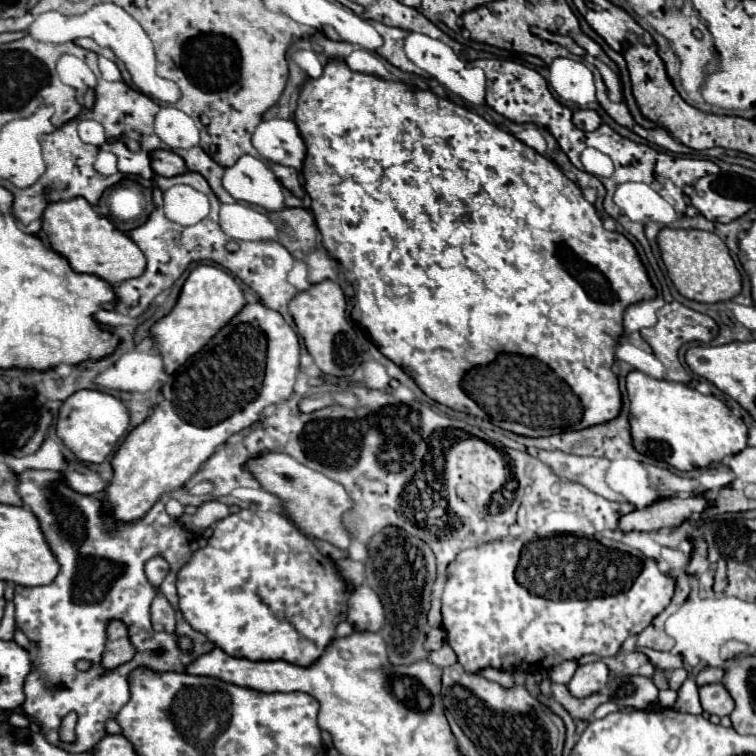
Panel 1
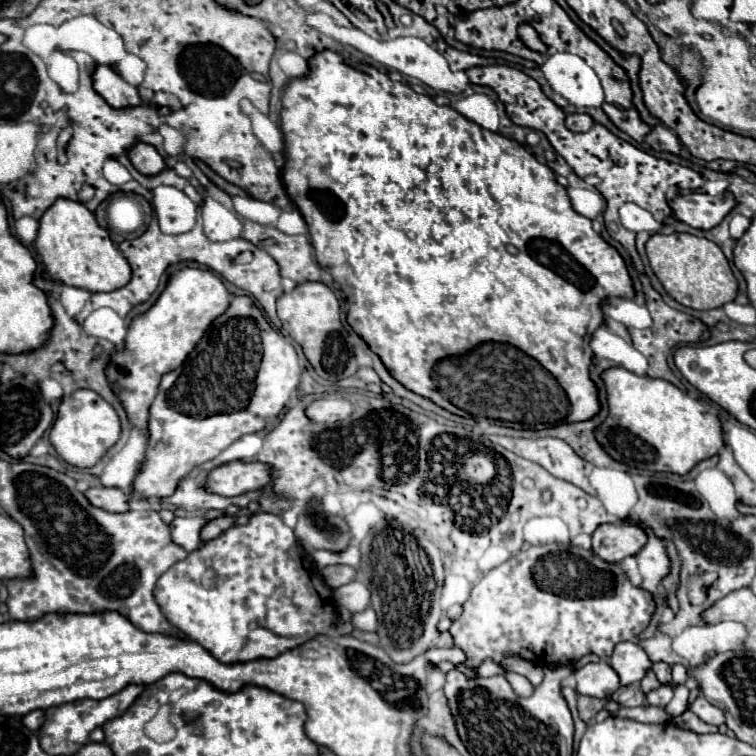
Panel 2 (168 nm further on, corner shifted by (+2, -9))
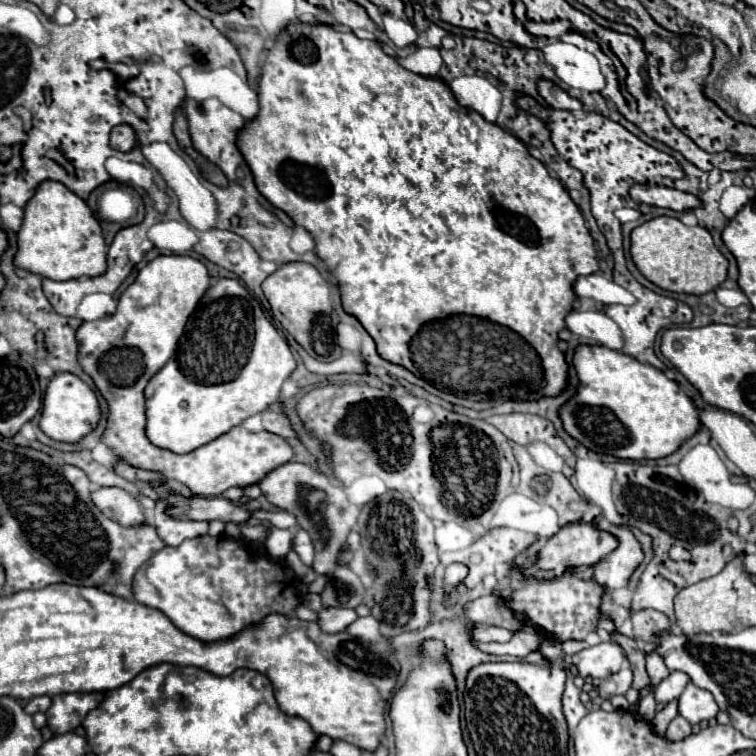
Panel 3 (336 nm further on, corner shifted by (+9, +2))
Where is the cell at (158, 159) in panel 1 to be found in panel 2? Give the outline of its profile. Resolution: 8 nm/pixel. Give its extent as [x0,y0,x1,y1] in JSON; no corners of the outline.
[129,144,167,176]

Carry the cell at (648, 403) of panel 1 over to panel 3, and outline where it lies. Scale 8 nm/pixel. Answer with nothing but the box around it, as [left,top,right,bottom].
[558,345,700,461]

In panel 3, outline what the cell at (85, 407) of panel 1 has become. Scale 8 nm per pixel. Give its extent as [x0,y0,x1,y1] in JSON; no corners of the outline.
[40,373,100,443]

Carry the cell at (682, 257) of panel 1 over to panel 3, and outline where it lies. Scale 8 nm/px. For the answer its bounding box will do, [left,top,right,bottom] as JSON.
[630,217,728,295]

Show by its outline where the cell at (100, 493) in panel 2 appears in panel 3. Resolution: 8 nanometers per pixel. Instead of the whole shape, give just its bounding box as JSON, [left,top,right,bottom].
[92,487,146,527]

